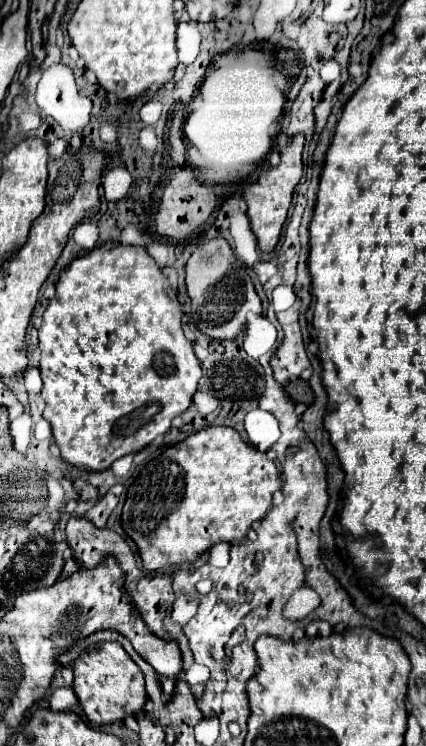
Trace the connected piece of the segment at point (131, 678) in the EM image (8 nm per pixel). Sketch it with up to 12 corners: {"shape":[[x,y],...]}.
{"shape":[[119,642],[81,652],[73,690],[93,726],[147,702],[143,672]]}

